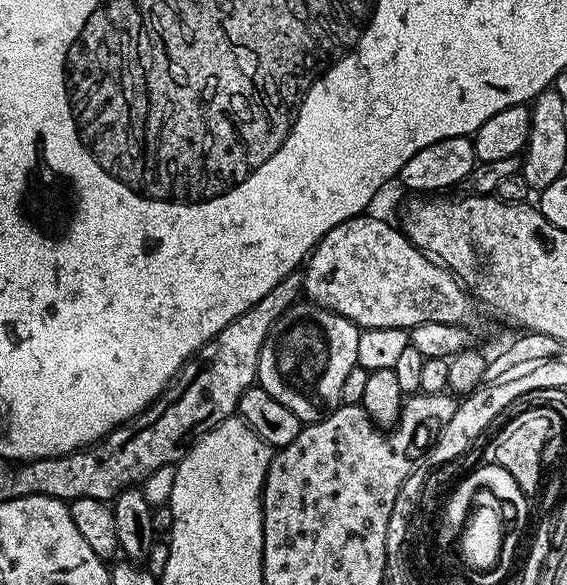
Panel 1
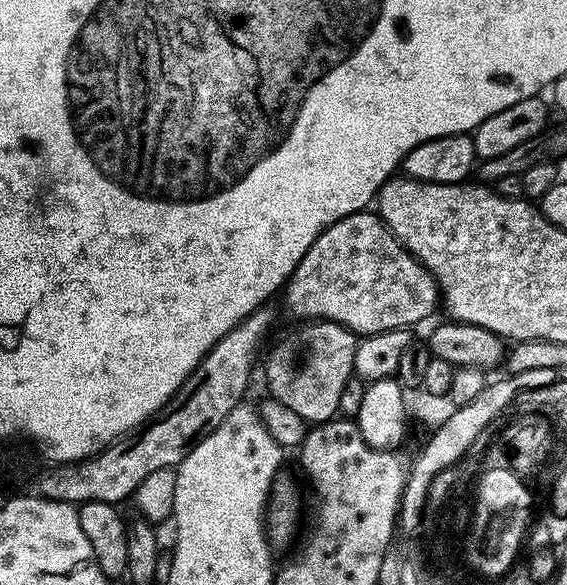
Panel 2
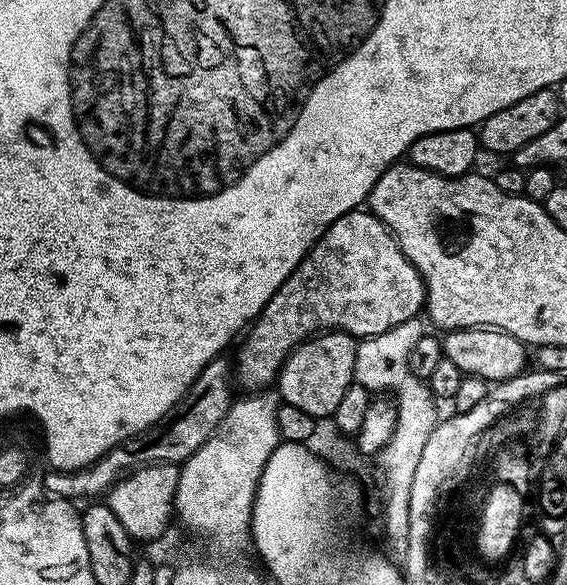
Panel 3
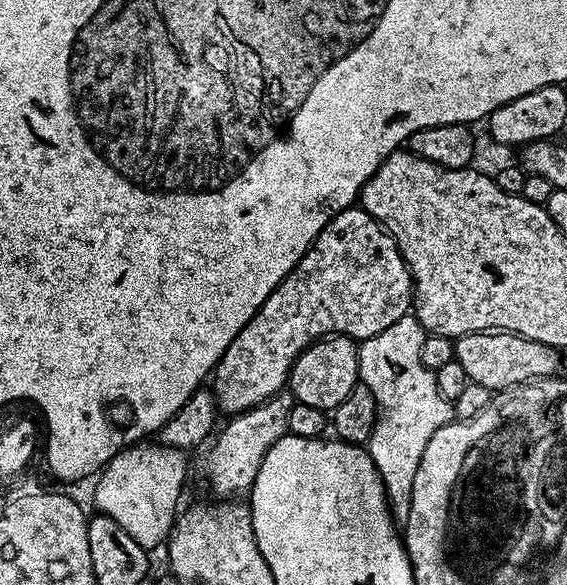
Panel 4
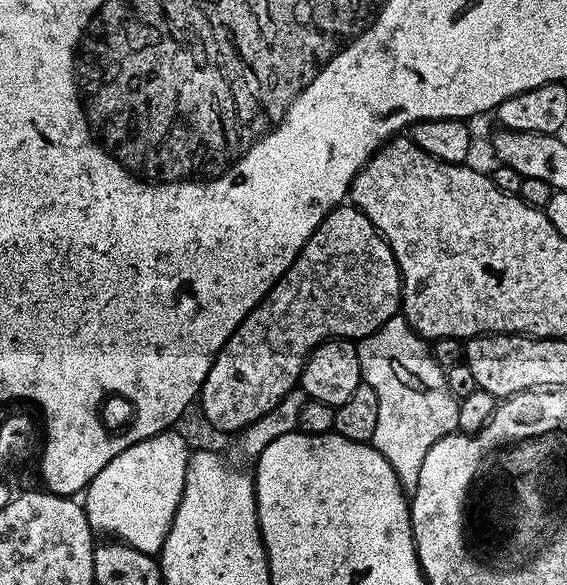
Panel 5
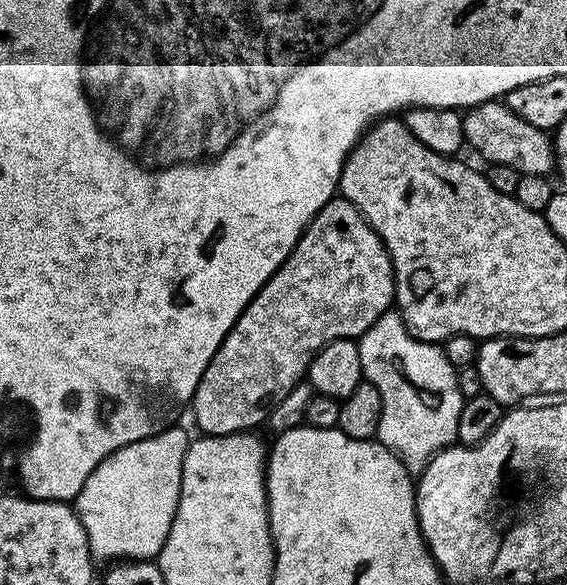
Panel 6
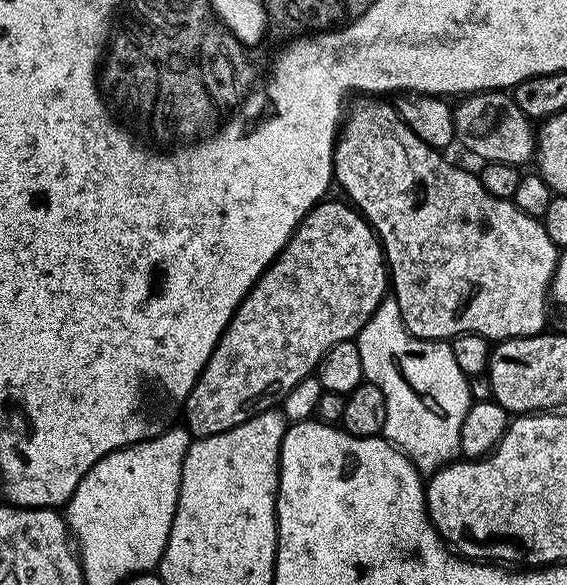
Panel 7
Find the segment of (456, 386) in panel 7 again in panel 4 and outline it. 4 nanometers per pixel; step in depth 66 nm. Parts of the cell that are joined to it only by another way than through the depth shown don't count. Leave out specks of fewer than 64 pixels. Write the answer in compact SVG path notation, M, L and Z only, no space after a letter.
M409 314L398 318L394 326L386 326L382 334L374 334L369 340L359 345L360 374L359 379L374 394L378 409L376 428L366 445L370 458L378 470L388 495L388 506L392 509L392 518L402 526L410 518L410 498L414 498L414 474L418 474L418 462L422 462L422 454L430 443L430 438L442 430L442 426L453 423L453 401L442 398L438 394L436 373L422 366L420 347L425 338L424 328L416 321L415 315Z

